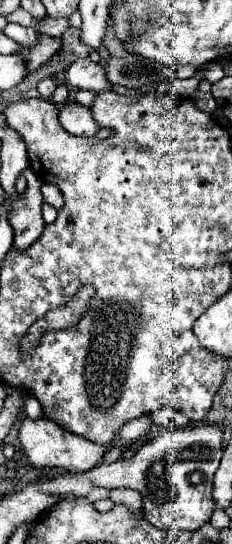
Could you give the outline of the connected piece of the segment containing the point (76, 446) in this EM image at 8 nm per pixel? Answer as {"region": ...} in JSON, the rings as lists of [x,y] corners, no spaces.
{"region":[[[23,419],[21,427],[19,427],[19,443],[29,457],[29,467],[59,467],[59,469],[75,471],[75,473],[89,471],[89,469],[101,465],[101,461],[107,453],[105,447],[65,431],[51,419],[39,419],[39,421]]]}

